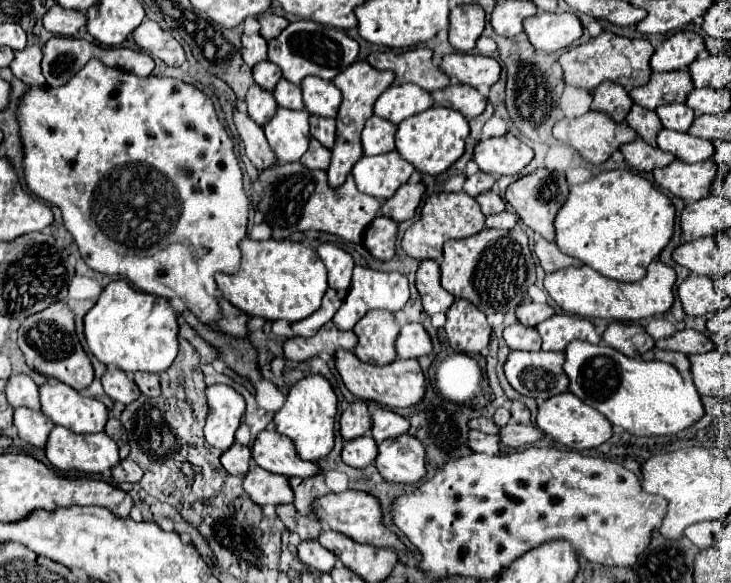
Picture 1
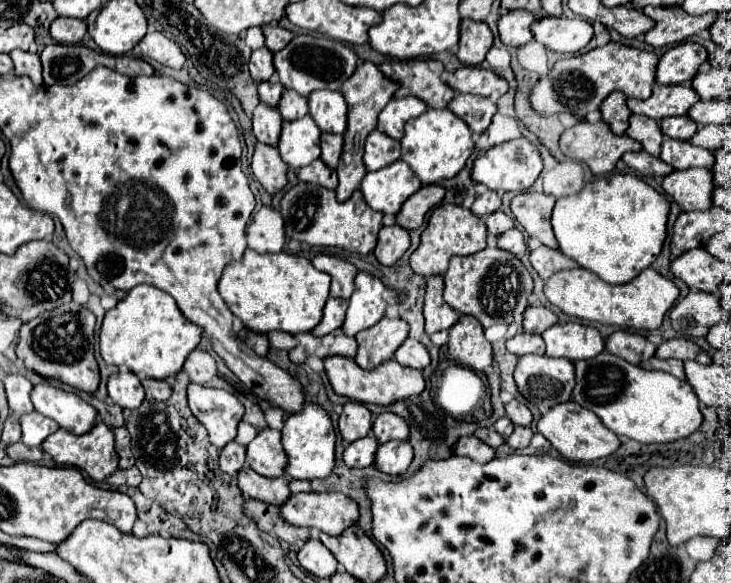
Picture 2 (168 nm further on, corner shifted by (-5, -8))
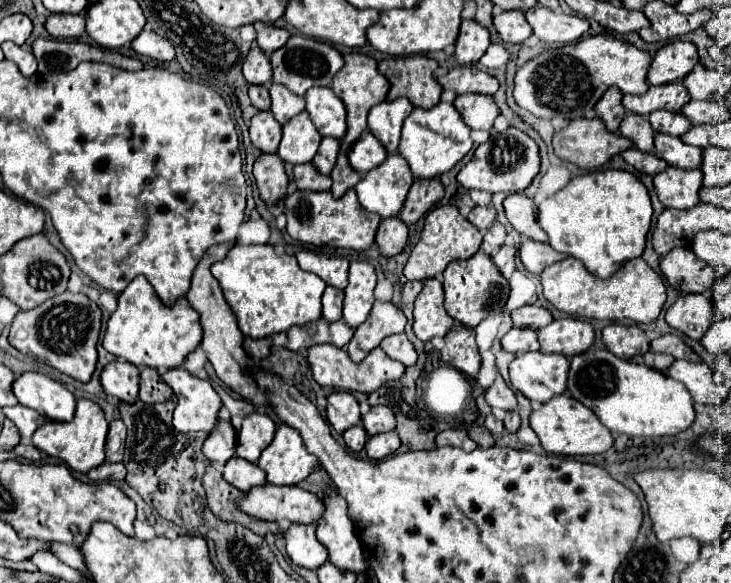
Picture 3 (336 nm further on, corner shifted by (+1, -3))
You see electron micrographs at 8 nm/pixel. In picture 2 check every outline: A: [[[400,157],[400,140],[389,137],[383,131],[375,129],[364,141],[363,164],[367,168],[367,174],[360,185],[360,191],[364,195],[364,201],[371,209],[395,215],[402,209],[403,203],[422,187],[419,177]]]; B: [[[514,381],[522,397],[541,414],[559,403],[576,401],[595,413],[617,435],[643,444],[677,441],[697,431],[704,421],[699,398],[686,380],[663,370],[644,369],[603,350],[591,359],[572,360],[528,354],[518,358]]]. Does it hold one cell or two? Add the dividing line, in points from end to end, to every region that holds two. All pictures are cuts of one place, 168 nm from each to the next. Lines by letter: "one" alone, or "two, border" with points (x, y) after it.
A: two, border (400, 158), (376, 170), (369, 170), (367, 172)
B: two, border (574, 362), (575, 384), (571, 390), (572, 399)

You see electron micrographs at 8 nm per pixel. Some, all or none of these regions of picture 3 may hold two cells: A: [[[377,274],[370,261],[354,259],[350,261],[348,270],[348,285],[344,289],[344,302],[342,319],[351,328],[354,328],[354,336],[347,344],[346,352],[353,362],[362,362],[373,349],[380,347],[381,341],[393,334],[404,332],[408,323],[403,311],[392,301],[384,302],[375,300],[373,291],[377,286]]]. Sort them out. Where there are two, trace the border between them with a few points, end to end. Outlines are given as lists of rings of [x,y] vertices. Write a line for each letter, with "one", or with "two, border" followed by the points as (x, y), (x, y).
A: two, border (375, 300), (364, 321), (354, 329)

